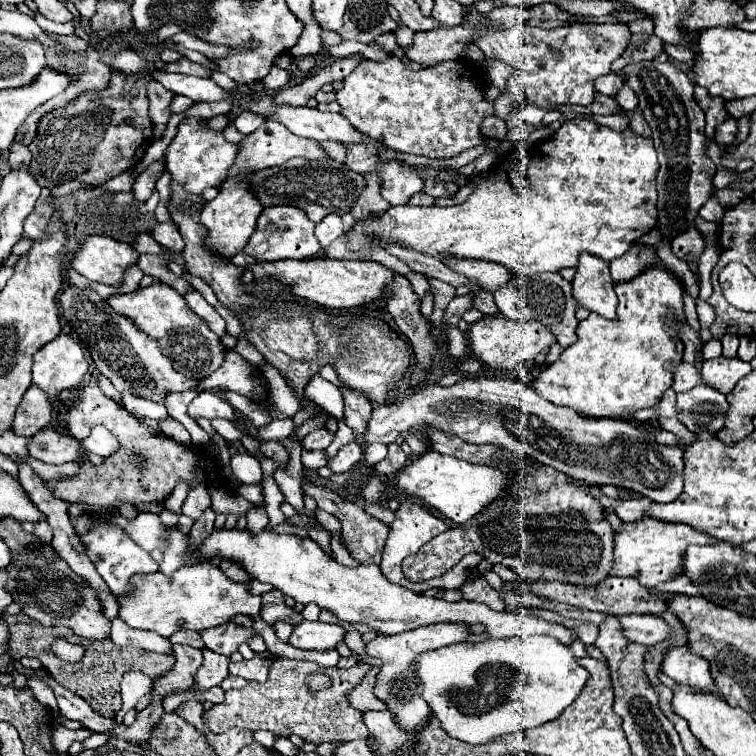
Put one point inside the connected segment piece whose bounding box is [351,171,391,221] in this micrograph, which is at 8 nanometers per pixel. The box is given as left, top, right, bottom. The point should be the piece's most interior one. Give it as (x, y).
(370, 201)

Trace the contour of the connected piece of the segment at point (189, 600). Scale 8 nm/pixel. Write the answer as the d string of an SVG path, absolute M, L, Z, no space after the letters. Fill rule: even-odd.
M211 563L181 567L173 577L165 577L161 571L137 575L133 577L133 585L135 591L129 597L119 599L119 617L133 629L155 631L161 637L171 637L179 629L209 629L227 623L239 613L257 617L261 609L261 595L253 595L249 591L249 581L233 581Z

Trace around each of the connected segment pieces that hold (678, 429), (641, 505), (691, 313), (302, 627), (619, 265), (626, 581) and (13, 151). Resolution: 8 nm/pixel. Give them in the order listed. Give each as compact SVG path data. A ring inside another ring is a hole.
M671 417L671 419L659 419L659 425L661 425L663 429L667 429L667 431L671 431L671 433L679 439L679 443L685 445L685 449L691 447L691 445L697 441L697 435L691 433L691 431L689 431L679 419L675 419L675 417Z
M601 493L601 503L605 509L615 509L617 517L623 523L635 523L639 519L645 519L645 509L649 509L653 505L653 501L649 501L647 497L635 497L635 499L627 499L627 501L619 501L617 505L611 503L603 493Z
M685 295L685 315L687 315L691 329L699 331L701 325L699 325L699 319L697 319L697 313L695 313L695 299L691 299L689 295Z
M301 621L295 625L289 643L297 649L311 651L329 651L339 643L345 643L345 629L341 625L323 623L323 621Z
M639 243L631 251L627 251L623 257L617 257L617 259L613 259L609 263L611 277L613 277L615 283L629 281L635 275L639 275L645 267L651 267L651 265L659 265L661 263L653 251L643 249L643 247L641 247L641 251L635 251L635 249L639 249Z
M609 577L609 581L603 581L601 585L593 585L593 589L581 589L577 585L563 585L563 581L537 581L537 583L529 583L529 587L533 593L541 597L555 599L555 601L569 603L569 605L583 607L583 609L591 609L591 611L609 613L615 617L623 617L629 613L659 615L667 609L665 601L657 597L655 593L651 593L647 587L643 587L635 577Z
M21 139L11 143L7 161L9 161L11 169L17 169L17 165L29 165L31 163L31 151L25 147L25 143Z

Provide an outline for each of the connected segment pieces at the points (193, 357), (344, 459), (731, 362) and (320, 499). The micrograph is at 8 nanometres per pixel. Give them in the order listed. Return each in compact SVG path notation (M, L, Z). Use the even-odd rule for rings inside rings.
M151 285L151 287L137 287L131 293L111 295L105 299L107 305L123 315L129 317L143 333L147 333L153 341L159 343L161 353L171 359L173 367L189 379L195 377L209 377L225 359L225 347L221 345L219 337L207 327L203 319L199 319L185 303L185 299L171 289L169 285Z
M349 443L343 449L339 449L337 457L333 457L333 463L329 463L327 467L333 473L347 473L353 465L357 465L359 459L361 459L361 447L357 443Z
M717 357L711 361L705 361L701 367L701 375L705 379L705 383L709 383L711 387L715 387L721 393L729 393L739 379L743 379L745 375L751 373L751 365L743 359L735 357Z
M309 481L303 483L303 493L315 497L319 509L323 509L323 511L337 517L337 493L333 493L331 489L321 489L321 487L317 487L317 485L309 483Z

